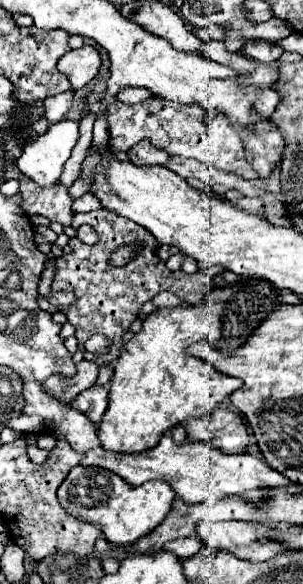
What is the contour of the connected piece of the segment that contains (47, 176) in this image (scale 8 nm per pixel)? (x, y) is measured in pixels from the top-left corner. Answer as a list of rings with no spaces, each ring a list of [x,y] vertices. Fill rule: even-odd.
[[[62,119],[62,121],[54,123],[54,125],[50,125],[50,129],[44,135],[40,135],[34,141],[30,141],[24,147],[24,151],[22,151],[20,159],[16,161],[16,165],[22,171],[22,175],[32,179],[38,187],[50,187],[50,185],[58,183],[58,179],[62,175],[62,167],[68,161],[76,141],[78,141],[78,121]]]

